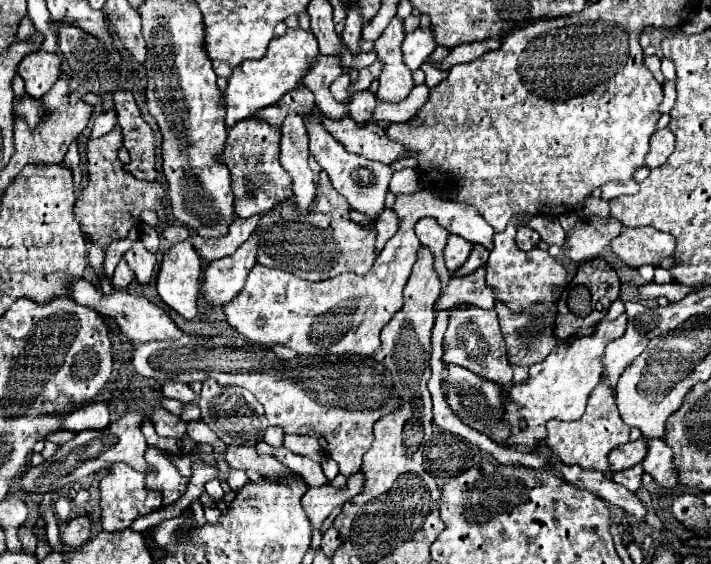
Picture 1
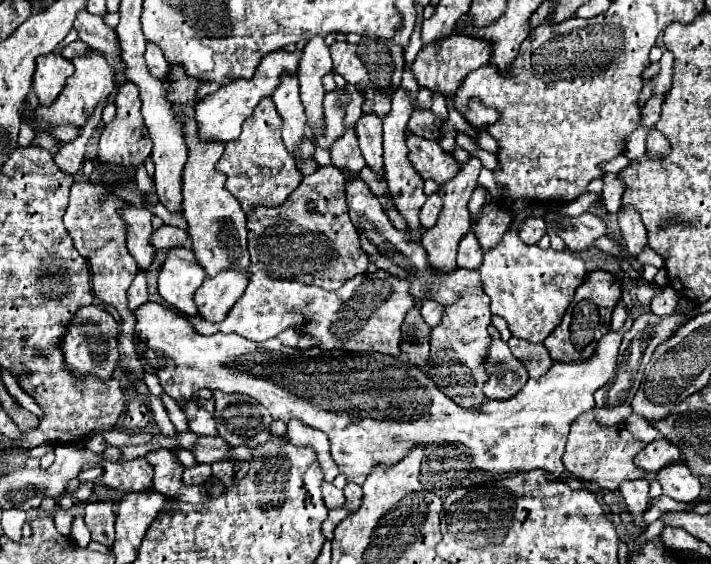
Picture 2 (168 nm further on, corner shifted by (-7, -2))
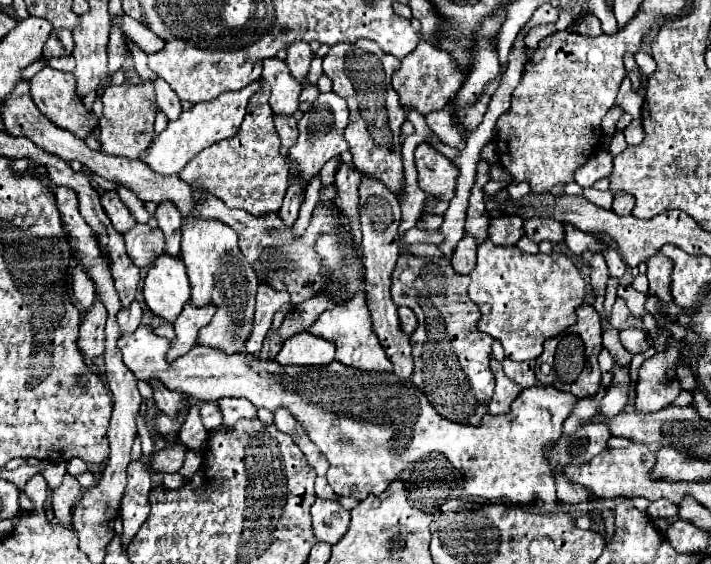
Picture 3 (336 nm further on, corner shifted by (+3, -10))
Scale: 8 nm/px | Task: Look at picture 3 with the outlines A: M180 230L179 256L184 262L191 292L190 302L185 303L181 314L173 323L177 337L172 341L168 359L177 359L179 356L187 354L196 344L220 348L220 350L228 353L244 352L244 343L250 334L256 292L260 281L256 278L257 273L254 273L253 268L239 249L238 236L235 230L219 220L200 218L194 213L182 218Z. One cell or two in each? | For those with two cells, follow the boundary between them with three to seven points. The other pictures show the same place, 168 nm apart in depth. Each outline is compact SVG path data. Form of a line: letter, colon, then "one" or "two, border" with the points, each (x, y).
A: two, border (189, 302), (203, 305), (212, 301), (217, 309), (208, 324), (199, 331), (196, 343)

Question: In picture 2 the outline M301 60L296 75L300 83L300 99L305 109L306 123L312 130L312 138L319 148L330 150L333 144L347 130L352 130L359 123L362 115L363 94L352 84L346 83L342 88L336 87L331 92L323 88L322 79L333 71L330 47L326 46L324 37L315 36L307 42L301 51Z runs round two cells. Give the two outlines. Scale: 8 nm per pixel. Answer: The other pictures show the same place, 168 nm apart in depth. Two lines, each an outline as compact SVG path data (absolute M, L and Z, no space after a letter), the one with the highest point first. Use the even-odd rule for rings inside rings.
M321 36L311 38L300 55L296 72L300 83L300 99L305 109L306 123L312 133L316 133L324 125L323 99L326 91L322 79L333 71L333 60L330 47L326 46Z
M348 83L340 89L336 87L326 92L323 99L324 125L318 132L312 133L315 144L330 150L347 130L354 129L361 119L363 101L361 91Z

